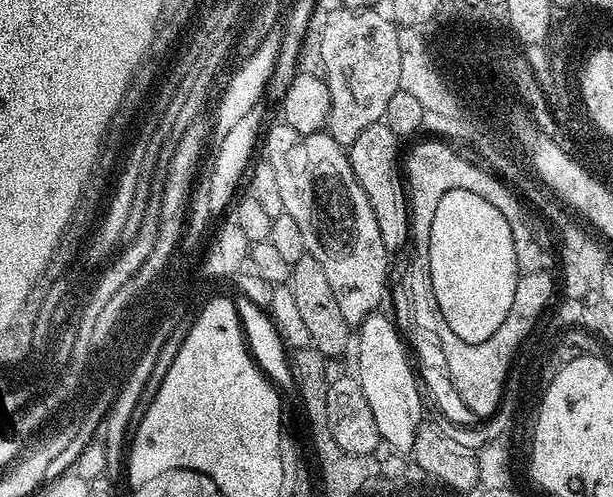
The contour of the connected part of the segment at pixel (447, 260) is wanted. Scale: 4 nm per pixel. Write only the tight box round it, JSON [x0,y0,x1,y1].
[427,189,521,343]

